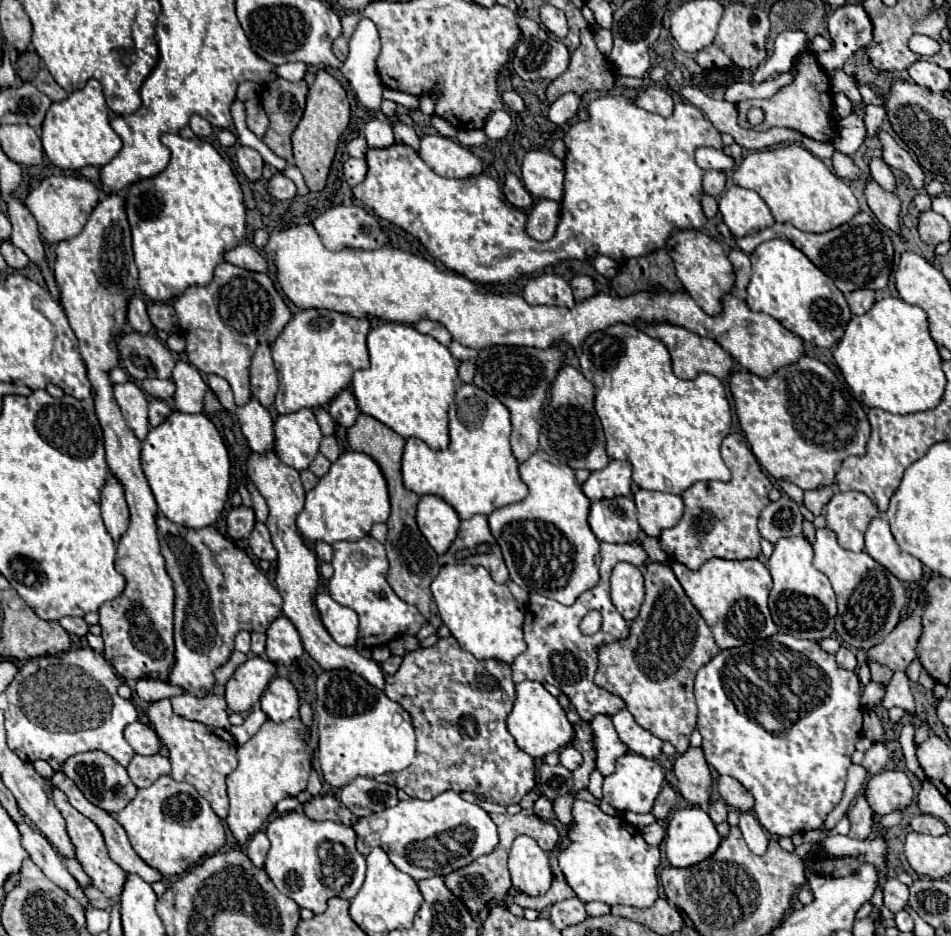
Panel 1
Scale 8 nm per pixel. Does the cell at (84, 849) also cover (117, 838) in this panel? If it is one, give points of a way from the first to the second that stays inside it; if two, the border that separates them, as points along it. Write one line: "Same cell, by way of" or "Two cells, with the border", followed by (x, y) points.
Two cells, with the border (54, 788), (63, 791), (69, 798), (69, 803), (79, 813), (91, 819), (99, 827), (111, 859), (128, 874)

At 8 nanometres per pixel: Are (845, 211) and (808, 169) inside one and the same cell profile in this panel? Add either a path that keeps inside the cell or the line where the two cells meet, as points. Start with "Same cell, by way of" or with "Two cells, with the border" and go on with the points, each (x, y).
Same cell, by way of (826, 192)

